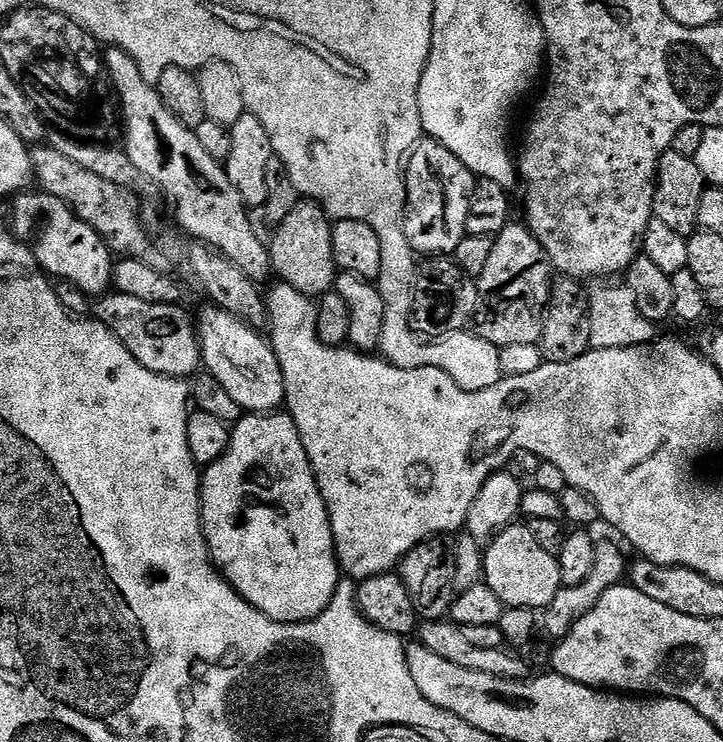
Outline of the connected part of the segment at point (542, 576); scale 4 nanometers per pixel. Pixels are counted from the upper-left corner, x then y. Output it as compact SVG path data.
M523 523L509 524L495 538L487 541L484 553L483 583L498 594L505 608L530 608L543 610L554 602L554 594L562 586L560 583L560 562L557 557L546 554L538 546L534 534Z

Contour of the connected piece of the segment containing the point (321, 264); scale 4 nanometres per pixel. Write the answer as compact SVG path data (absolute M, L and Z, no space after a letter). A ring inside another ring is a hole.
M307 198L297 199L294 210L290 210L290 214L286 214L286 218L282 218L282 222L275 225L273 232L276 233L273 234L272 240L270 239L268 244L273 273L283 283L294 286L294 290L298 290L303 296L319 298L333 291L338 269L334 258L334 246L332 245L332 225L333 221L324 213L324 205Z

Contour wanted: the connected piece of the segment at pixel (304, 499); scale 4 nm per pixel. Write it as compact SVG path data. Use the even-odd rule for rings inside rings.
M287 411L244 414L236 421L224 456L203 469L200 517L212 563L250 606L283 624L303 624L328 609L342 578L342 565L336 560L328 507L318 490L298 426Z

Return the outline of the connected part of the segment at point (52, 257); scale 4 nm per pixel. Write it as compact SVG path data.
M25 190L11 201L13 204L10 227L15 232L16 239L21 240L25 246L31 248L34 258L49 277L65 284L73 284L74 287L82 290L84 295L89 298L99 298L105 295L113 287L114 253L112 249L108 247L104 239L89 224L82 222L73 214L72 207L66 202L49 196L43 190L32 191Z

